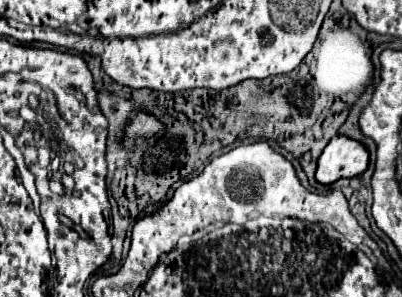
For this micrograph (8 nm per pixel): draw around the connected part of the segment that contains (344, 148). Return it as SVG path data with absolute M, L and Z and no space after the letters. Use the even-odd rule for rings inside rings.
M334 136L334 140L322 150L316 168L316 180L320 184L332 184L340 178L352 178L368 168L368 150L346 136Z

